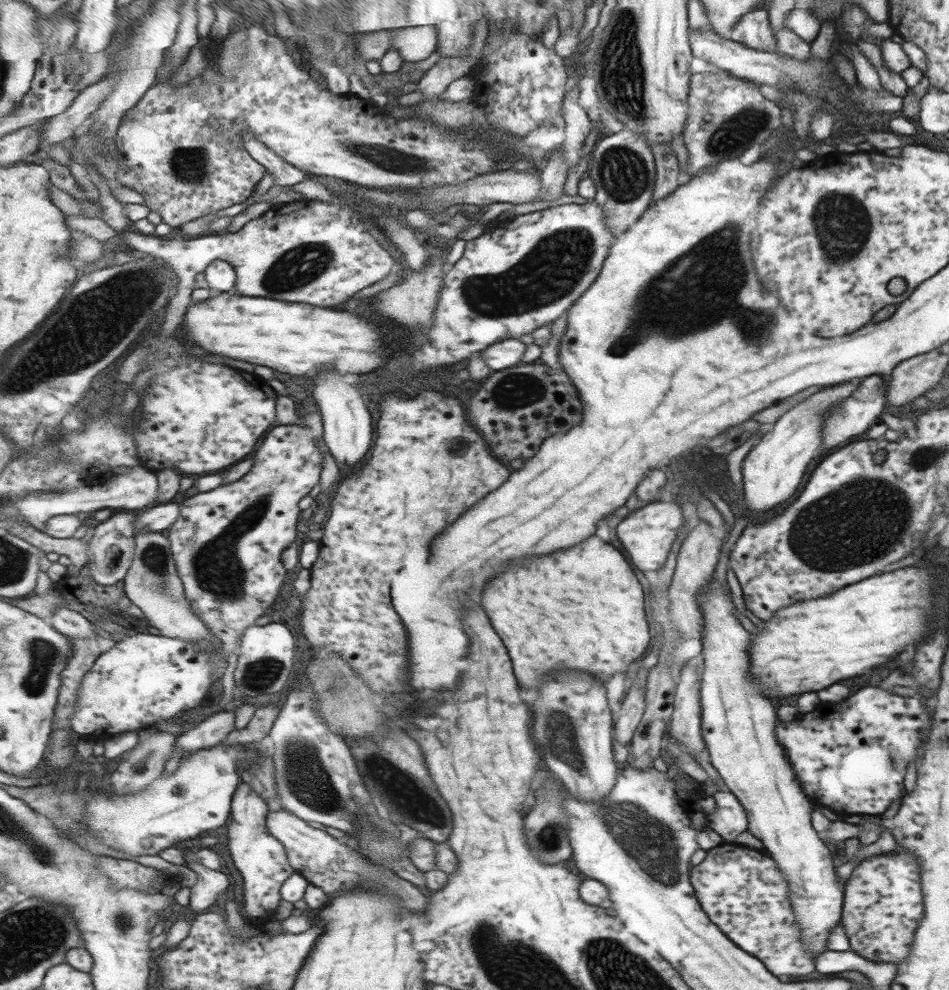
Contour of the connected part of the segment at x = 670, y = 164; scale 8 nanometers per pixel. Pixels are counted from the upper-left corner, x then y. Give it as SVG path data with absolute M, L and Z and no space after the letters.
M670 143L656 144L651 147L651 150L654 152L655 169L657 170L655 192L651 200L653 203L677 189L680 170L676 152Z

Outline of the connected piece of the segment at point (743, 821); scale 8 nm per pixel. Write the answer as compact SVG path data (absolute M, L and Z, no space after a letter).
M717 791L712 795L716 801L713 814L708 815L707 828L715 830L724 840L732 842L748 828L748 818L740 801L730 791Z

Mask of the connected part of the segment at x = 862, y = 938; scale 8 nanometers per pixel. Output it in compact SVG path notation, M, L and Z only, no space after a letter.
M882 854L862 860L847 880L844 893L843 925L848 935L851 950L874 962L890 962L895 965L904 962L915 940L915 930L923 920L924 902L923 885L920 880L920 860L914 854Z

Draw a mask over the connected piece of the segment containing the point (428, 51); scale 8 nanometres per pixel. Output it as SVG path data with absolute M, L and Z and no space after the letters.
M435 26L390 29L388 33L389 45L399 51L405 62L426 60L437 50L437 29Z

